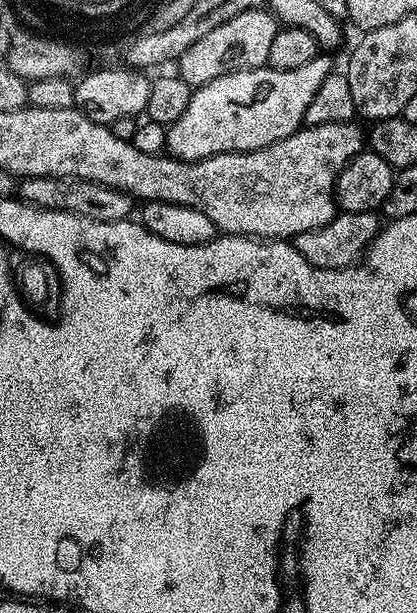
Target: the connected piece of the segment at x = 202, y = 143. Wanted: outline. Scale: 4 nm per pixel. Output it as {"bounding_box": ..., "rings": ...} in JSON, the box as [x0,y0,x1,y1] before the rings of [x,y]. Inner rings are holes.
{"bounding_box":[162,59,325,160],"rings":[[[322,59],[305,62],[305,66],[292,68],[246,68],[240,72],[217,74],[200,84],[191,85],[189,94],[181,110],[163,125],[165,142],[162,155],[168,160],[203,160],[206,156],[216,156],[219,152],[234,152],[244,148],[260,148],[270,140],[289,134],[303,124],[305,105],[321,74],[325,71]]]}

